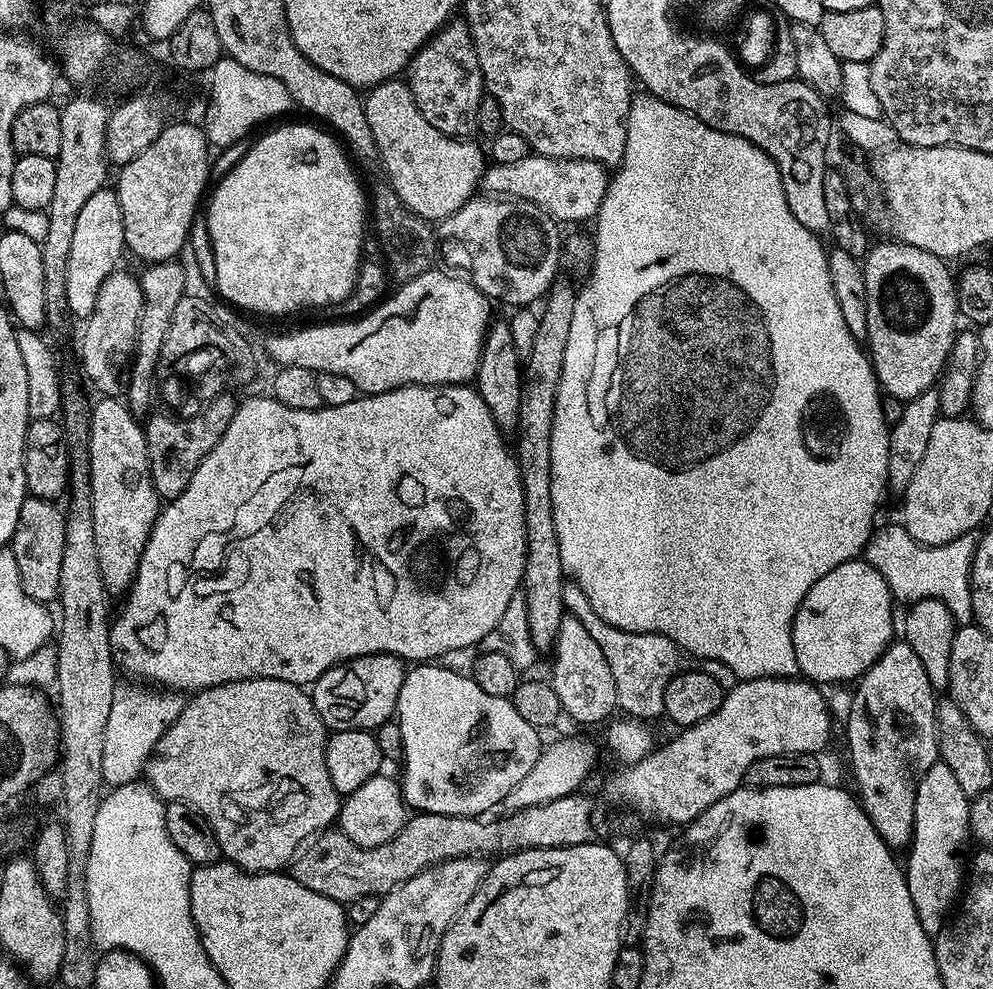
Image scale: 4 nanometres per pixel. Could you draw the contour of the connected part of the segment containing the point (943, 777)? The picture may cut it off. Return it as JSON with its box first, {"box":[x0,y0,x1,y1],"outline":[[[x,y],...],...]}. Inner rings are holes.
{"box":[906,762,970,938],"outline":[[[937,762],[930,766],[930,770],[926,770],[914,802],[914,830],[911,845],[906,852],[906,875],[911,902],[914,903],[922,930],[933,938],[944,928],[966,884],[964,843],[970,840],[969,803],[970,798],[962,786],[958,786],[950,766]]]}

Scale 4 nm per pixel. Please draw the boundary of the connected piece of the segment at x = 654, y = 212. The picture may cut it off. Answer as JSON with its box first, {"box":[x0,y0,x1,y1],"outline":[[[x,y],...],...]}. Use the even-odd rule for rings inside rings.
{"box":[550,95,977,681],"outline":[[[633,95],[626,126],[624,157],[615,169],[614,175],[609,179],[608,192],[604,196],[600,211],[594,217],[595,224],[596,236],[594,235],[594,247],[590,261],[592,273],[589,274],[584,288],[582,284],[576,298],[574,318],[570,322],[570,338],[566,341],[566,356],[562,362],[562,374],[554,402],[554,420],[550,434],[550,498],[554,510],[554,530],[558,530],[558,554],[562,558],[564,571],[584,589],[593,608],[600,613],[606,623],[627,632],[662,634],[675,642],[689,657],[696,656],[695,658],[700,660],[717,660],[730,666],[730,670],[734,670],[734,674],[741,681],[792,678],[800,672],[798,658],[794,654],[792,645],[792,623],[802,598],[806,598],[810,594],[810,586],[814,586],[814,582],[818,582],[818,578],[822,578],[822,574],[830,574],[830,570],[834,570],[834,566],[842,566],[842,562],[855,560],[861,553],[863,559],[867,560],[870,566],[874,566],[874,570],[878,570],[878,574],[882,574],[882,578],[886,578],[886,586],[892,592],[893,601],[900,603],[901,600],[901,605],[907,606],[916,604],[920,600],[940,600],[946,606],[946,610],[950,610],[957,625],[973,623],[970,577],[972,559],[976,553],[977,537],[975,535],[959,536],[954,542],[946,542],[942,546],[930,546],[929,544],[918,544],[914,538],[910,538],[903,523],[896,522],[896,524],[888,524],[885,528],[878,529],[872,536],[872,523],[876,520],[876,507],[880,504],[880,495],[885,495],[888,482],[890,425],[884,416],[882,389],[876,379],[876,371],[872,369],[871,359],[866,355],[861,341],[855,340],[850,334],[850,330],[846,330],[846,321],[842,319],[842,310],[838,310],[838,298],[834,298],[834,290],[828,281],[828,252],[820,245],[821,237],[817,233],[806,230],[806,226],[802,226],[802,222],[798,222],[798,218],[794,218],[794,214],[790,214],[790,206],[786,206],[786,194],[782,190],[780,171],[775,168],[772,159],[762,151],[759,144],[751,144],[746,138],[735,136],[729,132],[714,130],[697,116],[692,116],[678,106],[670,106],[658,99],[657,96]],[[820,392],[832,392],[832,400],[836,400],[836,412],[832,412],[832,420],[836,420],[836,424],[828,424],[828,436],[824,436],[824,444],[828,444],[828,448],[824,448],[824,452],[832,452],[832,464],[816,464],[816,460],[804,460],[804,448],[800,448],[800,436],[804,436],[804,432],[800,432],[800,428],[804,428],[804,424],[808,424],[808,428],[812,428],[812,420],[816,420],[816,408],[808,408],[808,404],[812,404],[812,400],[816,400],[816,396],[820,396]]]}

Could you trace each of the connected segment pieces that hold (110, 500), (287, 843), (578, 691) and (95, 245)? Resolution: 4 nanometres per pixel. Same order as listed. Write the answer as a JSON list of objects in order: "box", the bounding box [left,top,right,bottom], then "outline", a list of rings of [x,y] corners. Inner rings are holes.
[{"box":[88,398,162,594],"outline":[[[100,398],[100,401],[93,403],[91,405],[92,417],[90,418],[90,434],[88,435],[88,456],[91,458],[90,462],[90,486],[92,487],[92,505],[94,506],[94,542],[98,546],[98,566],[102,566],[102,578],[104,579],[104,584],[108,587],[109,593],[116,594],[116,592],[120,592],[119,594],[127,593],[128,589],[132,586],[132,579],[136,576],[136,571],[138,570],[138,562],[142,558],[142,550],[146,550],[146,542],[150,538],[150,534],[152,533],[152,527],[156,524],[157,518],[160,517],[160,510],[162,507],[162,501],[160,496],[154,490],[154,482],[152,481],[152,471],[150,470],[150,466],[148,465],[148,443],[146,442],[146,438],[144,437],[144,424],[141,423],[137,417],[132,415],[131,408],[128,407],[127,403],[123,399],[120,398]]]},{"box":[143,676,342,872],"outline":[[[261,676],[238,682],[226,682],[213,688],[201,688],[185,703],[182,714],[178,714],[170,730],[166,730],[158,746],[154,746],[151,758],[144,765],[143,775],[148,785],[160,795],[161,800],[181,800],[183,804],[194,806],[194,810],[204,815],[206,822],[210,822],[214,830],[214,838],[218,838],[220,851],[227,863],[237,864],[245,872],[278,872],[287,869],[297,853],[313,837],[331,829],[337,823],[342,797],[338,790],[334,790],[334,782],[330,782],[330,770],[326,770],[326,746],[329,735],[330,732],[324,727],[322,718],[318,716],[311,695],[301,685]]]},{"box":[550,614,617,725],"outline":[[[565,614],[560,619],[558,638],[551,650],[550,659],[552,659],[550,683],[554,686],[554,694],[558,694],[560,711],[567,719],[569,716],[580,724],[603,725],[613,715],[611,712],[617,711],[614,674],[610,674],[610,665],[606,663],[598,642],[590,638],[586,626],[582,626],[582,622],[578,622],[576,616]]]},{"box":[66,186,125,318],"outline":[[[105,186],[82,206],[82,214],[78,214],[78,226],[74,226],[74,242],[70,250],[70,262],[66,266],[66,298],[68,299],[68,311],[73,317],[87,318],[95,304],[99,288],[103,280],[112,272],[117,271],[120,255],[125,255],[124,247],[124,227],[122,226],[122,206],[118,202],[115,191],[111,187]]]}]

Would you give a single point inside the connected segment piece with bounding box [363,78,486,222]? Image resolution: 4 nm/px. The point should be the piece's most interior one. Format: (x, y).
(433, 174)

